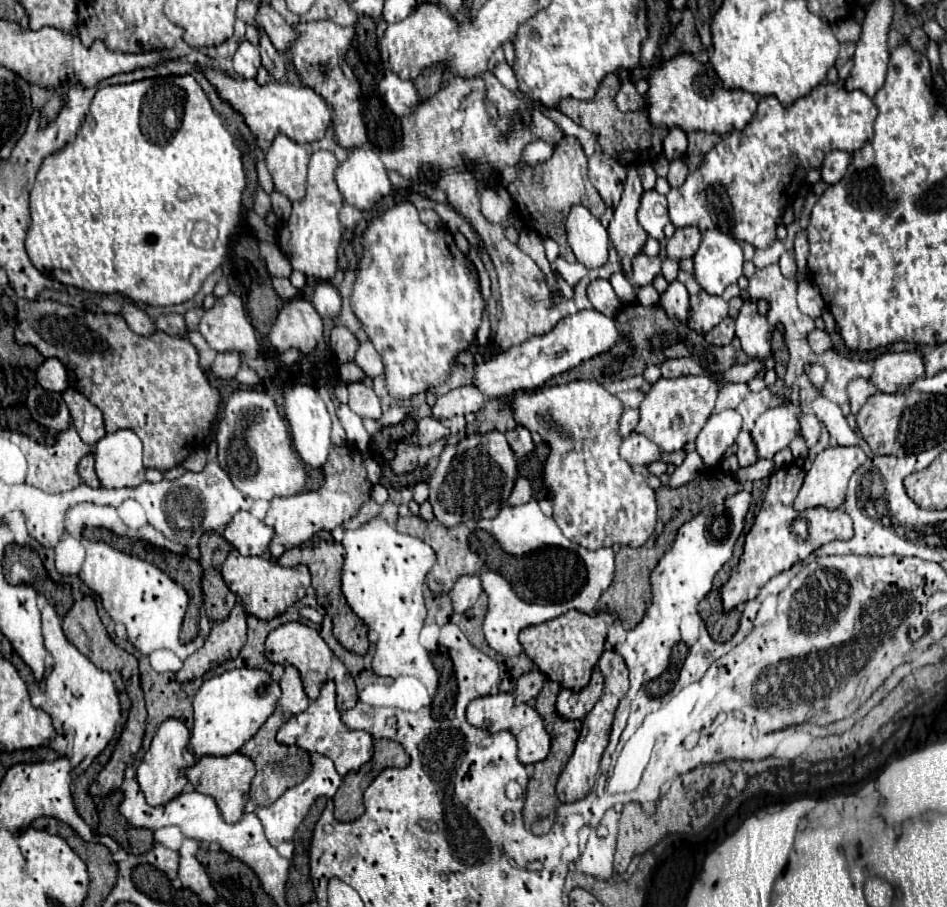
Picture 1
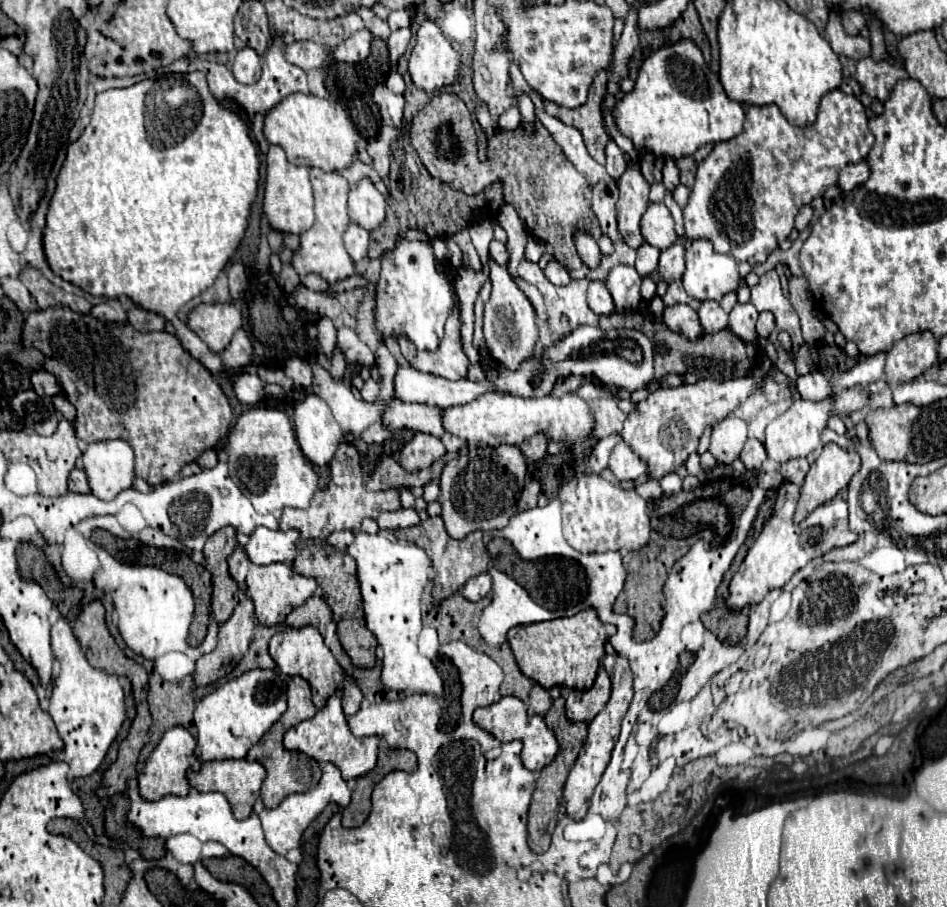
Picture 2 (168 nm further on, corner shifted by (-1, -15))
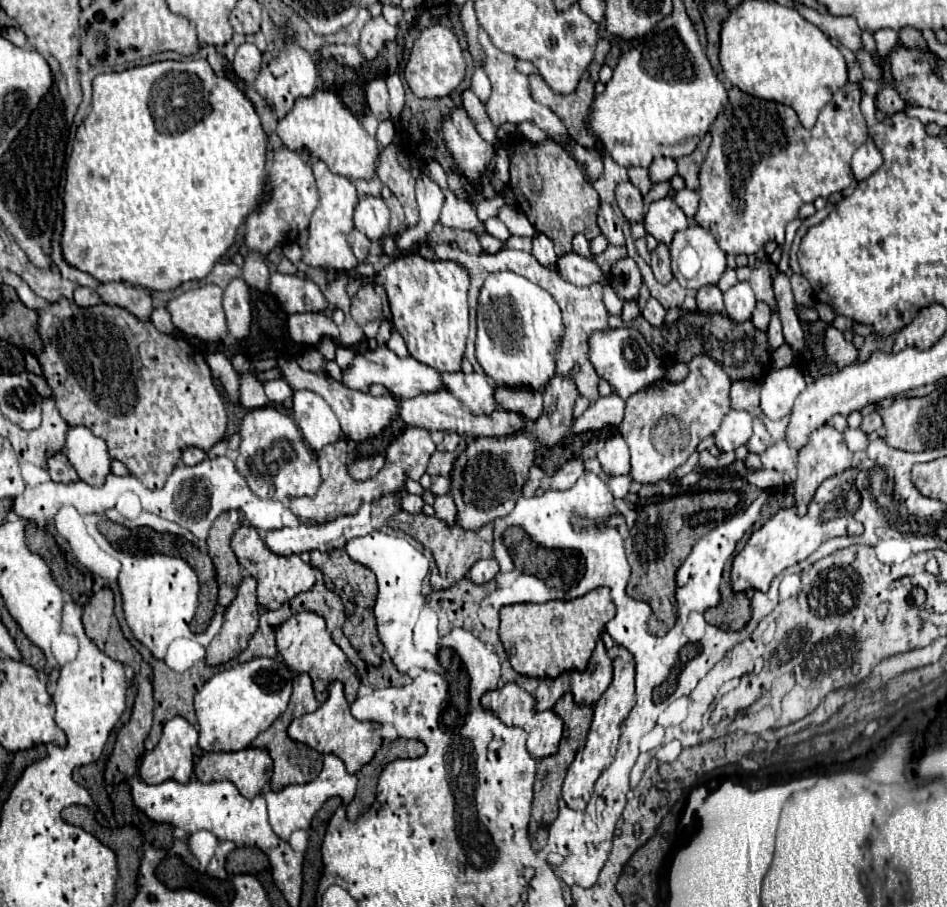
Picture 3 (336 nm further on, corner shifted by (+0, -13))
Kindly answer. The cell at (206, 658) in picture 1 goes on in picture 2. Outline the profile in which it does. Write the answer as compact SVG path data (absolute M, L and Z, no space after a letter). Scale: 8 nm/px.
M242 598L234 614L220 626L218 646L196 662L194 678L198 686L212 684L234 670L234 666L248 652L248 644L254 638L256 624L258 622L254 616L252 600Z

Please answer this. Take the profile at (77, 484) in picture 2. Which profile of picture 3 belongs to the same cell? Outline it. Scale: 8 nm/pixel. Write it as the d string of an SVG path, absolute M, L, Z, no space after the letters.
M55 454L53 458L49 458L49 474L51 474L51 480L63 482L63 484L71 484L79 480L75 468L71 466L65 454Z

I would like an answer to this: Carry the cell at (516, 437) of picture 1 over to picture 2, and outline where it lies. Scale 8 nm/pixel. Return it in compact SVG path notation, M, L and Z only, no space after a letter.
M538 432L538 434L534 434L532 438L524 440L524 442L520 444L520 450L524 452L524 456L526 456L528 460L538 462L538 460L542 460L542 458L546 456L546 446L548 446L546 434Z

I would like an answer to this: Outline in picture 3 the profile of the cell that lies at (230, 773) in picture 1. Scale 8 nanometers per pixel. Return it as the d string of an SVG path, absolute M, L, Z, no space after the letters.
M245 748L239 752L207 752L195 764L199 782L229 780L241 796L255 798L271 778L271 756L265 750Z

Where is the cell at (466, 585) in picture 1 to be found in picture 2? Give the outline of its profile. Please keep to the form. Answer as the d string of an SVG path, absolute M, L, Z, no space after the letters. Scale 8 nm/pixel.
M482 572L464 584L464 596L472 602L482 600L490 590L492 590L492 576L488 572Z

